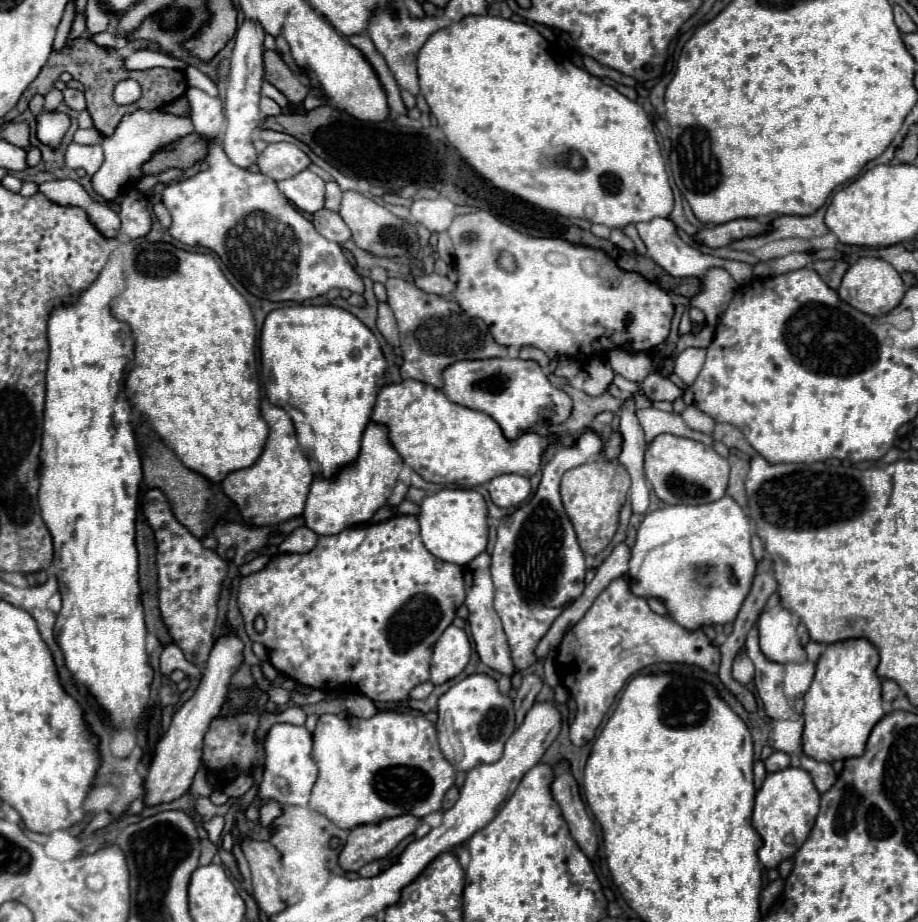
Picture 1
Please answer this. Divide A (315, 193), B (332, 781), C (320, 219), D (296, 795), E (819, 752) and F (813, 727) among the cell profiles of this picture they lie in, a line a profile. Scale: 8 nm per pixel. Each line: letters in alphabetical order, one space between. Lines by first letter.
A
B
C
D
E F

